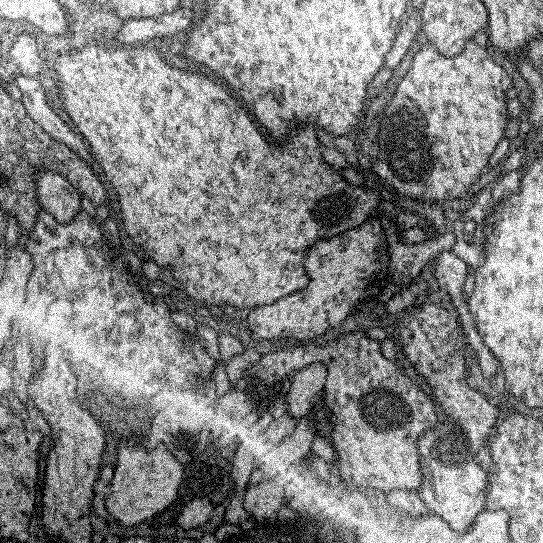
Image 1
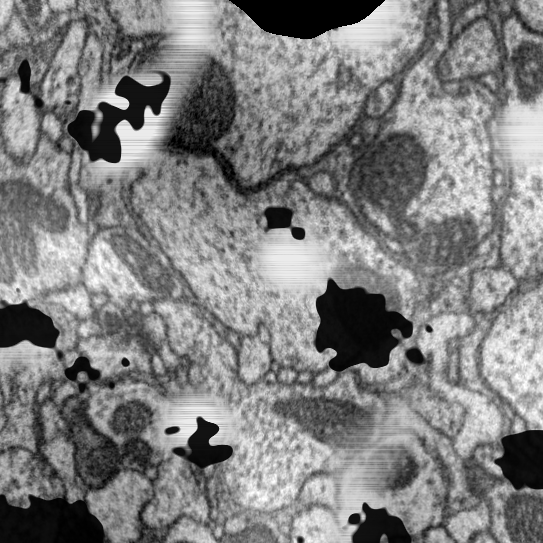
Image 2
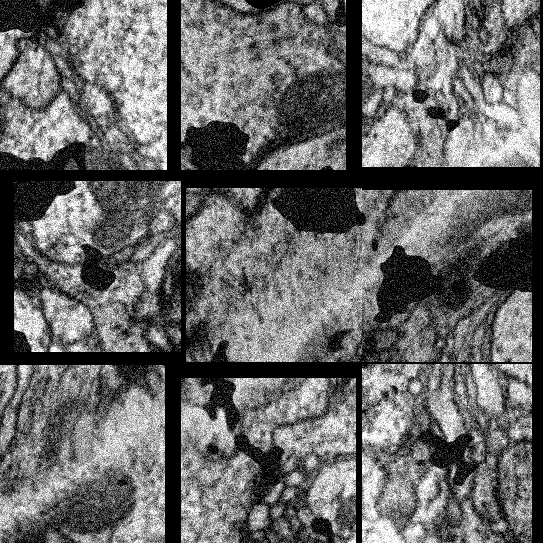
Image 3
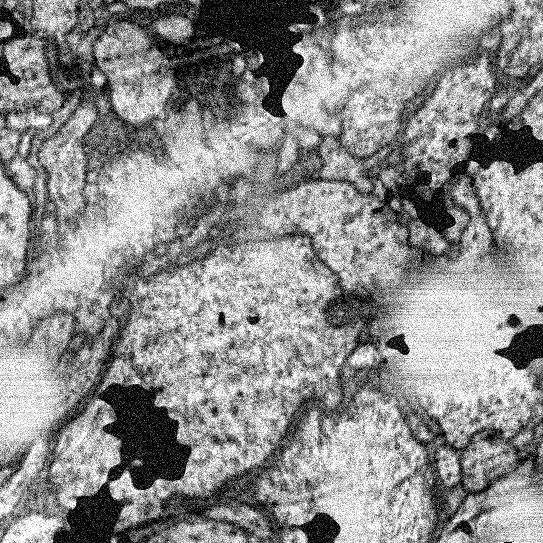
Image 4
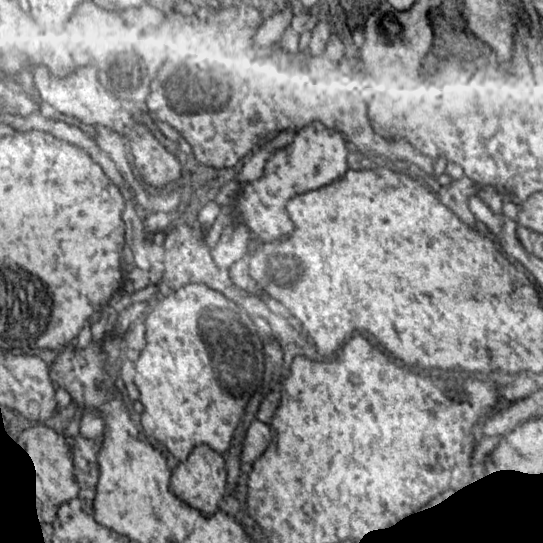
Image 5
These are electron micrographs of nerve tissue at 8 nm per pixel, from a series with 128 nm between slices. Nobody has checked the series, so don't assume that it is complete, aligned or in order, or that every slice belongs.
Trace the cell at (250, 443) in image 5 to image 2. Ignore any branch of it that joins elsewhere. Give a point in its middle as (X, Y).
(383, 98)

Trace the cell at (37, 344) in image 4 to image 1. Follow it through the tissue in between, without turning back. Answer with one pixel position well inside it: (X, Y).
(59, 198)

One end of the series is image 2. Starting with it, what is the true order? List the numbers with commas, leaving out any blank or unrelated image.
2, 3, 5, 1, 4

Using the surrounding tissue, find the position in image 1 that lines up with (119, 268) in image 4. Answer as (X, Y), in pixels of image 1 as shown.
(107, 259)

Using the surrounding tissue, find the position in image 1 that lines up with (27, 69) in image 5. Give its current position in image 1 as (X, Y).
(539, 465)

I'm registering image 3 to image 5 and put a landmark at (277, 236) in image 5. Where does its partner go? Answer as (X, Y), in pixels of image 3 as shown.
(197, 310)

